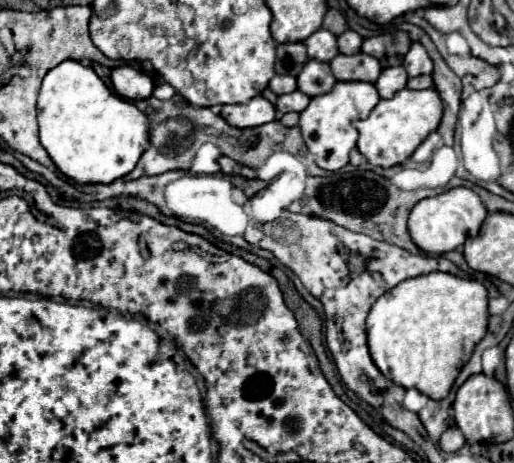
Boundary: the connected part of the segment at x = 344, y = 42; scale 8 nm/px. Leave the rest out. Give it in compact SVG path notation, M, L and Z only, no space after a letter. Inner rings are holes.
M352 29L344 31L338 37L338 49L344 55L356 55L356 53L360 53L360 47L362 47L362 37L356 31L352 31Z

